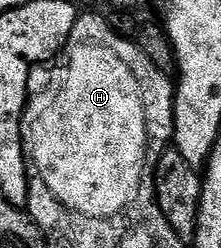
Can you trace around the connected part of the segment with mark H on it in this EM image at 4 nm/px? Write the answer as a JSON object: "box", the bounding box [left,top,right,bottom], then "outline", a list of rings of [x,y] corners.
{"box":[21,41,151,219],"outline":[[[82,41],[82,43],[75,44],[74,47],[72,45],[66,46],[56,56],[55,61],[38,63],[37,66],[29,70],[29,94],[25,101],[25,116],[21,118],[21,132],[25,142],[25,153],[35,175],[46,183],[52,198],[60,202],[74,216],[89,219],[92,215],[117,214],[132,202],[139,188],[140,163],[147,158],[147,140],[150,138],[151,131],[143,113],[139,85],[135,81],[131,69],[127,69],[127,65],[123,65],[123,61],[119,61],[119,57],[115,57],[115,53],[111,53],[109,47],[101,47],[98,43]]]}

